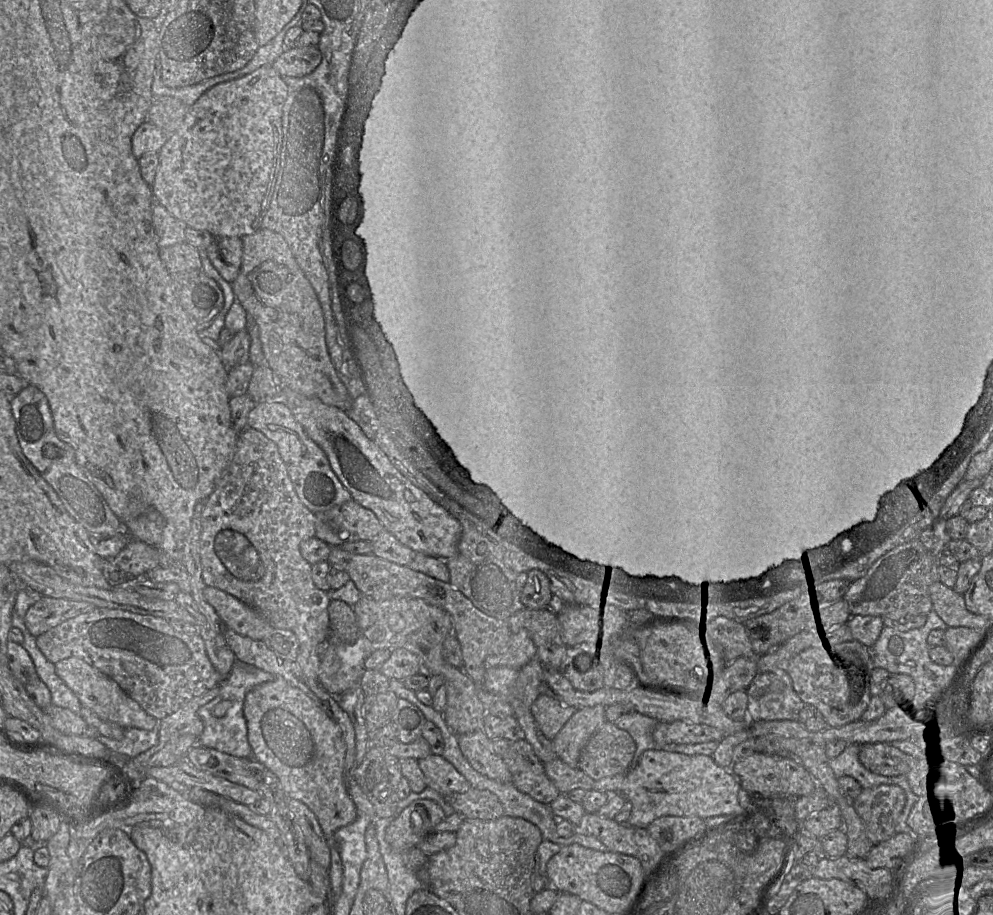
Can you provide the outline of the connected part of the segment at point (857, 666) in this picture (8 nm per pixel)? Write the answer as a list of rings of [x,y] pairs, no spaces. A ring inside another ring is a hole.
[[[849,632],[829,635],[833,637],[826,637],[797,654],[786,672],[803,703],[816,708],[825,718],[828,727],[836,728],[862,718],[873,698],[873,684],[880,662],[874,645],[860,642]]]

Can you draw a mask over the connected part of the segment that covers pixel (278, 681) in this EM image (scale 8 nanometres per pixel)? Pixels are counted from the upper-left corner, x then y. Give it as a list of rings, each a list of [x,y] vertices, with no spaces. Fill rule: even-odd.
[[[280,677],[259,684],[244,700],[244,715],[254,758],[271,766],[290,794],[307,804],[318,816],[323,829],[339,844],[339,830],[357,819],[359,803],[350,794],[345,770],[347,746],[341,725],[327,709],[300,688]]]

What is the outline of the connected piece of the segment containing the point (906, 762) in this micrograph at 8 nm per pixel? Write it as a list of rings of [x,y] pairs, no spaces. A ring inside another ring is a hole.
[[[873,743],[860,745],[859,760],[869,771],[887,777],[906,776],[916,765],[923,761],[916,761],[912,756],[903,753],[890,743]]]

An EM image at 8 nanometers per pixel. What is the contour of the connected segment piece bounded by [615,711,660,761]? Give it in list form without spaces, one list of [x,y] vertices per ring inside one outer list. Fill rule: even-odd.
[[[629,711],[615,723],[619,728],[628,731],[633,736],[637,745],[635,761],[638,761],[645,750],[660,749],[652,737],[652,732],[658,723],[656,719],[636,711]]]

